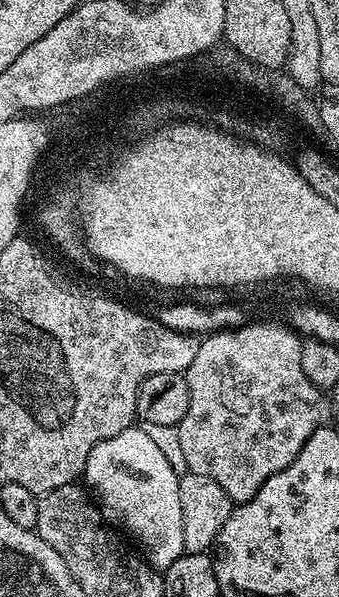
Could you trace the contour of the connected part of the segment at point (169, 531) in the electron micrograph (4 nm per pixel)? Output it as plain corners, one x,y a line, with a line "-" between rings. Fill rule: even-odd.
136,424
127,426
122,432
118,432
118,436
110,436
110,440
94,444
86,460
82,482
90,491
100,513
103,514
104,521
127,535
133,543
136,541
141,546
139,549
146,561
155,570
163,572
170,568
170,564
174,564
174,560
178,560
184,554
180,475
174,472
174,468
170,468
170,460
166,460
166,455
158,448
158,444
150,440
147,429
139,430
138,427
140,426

